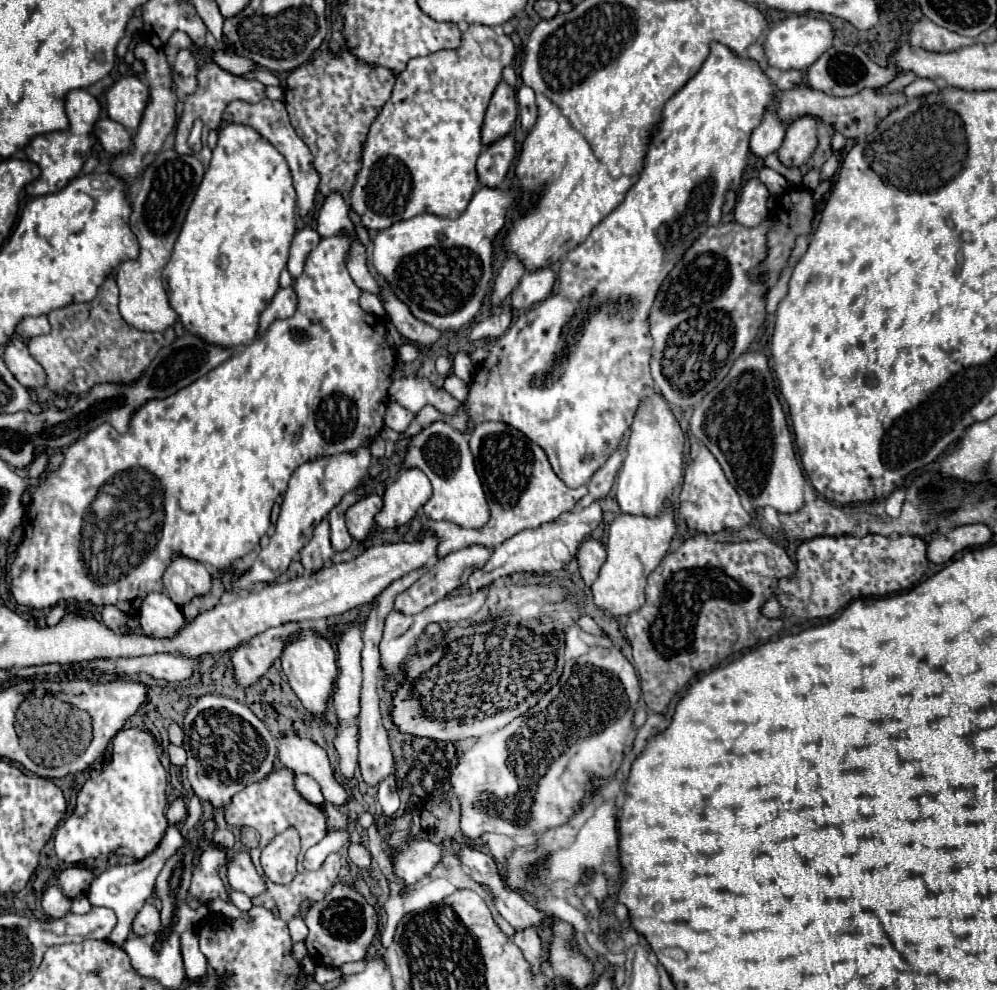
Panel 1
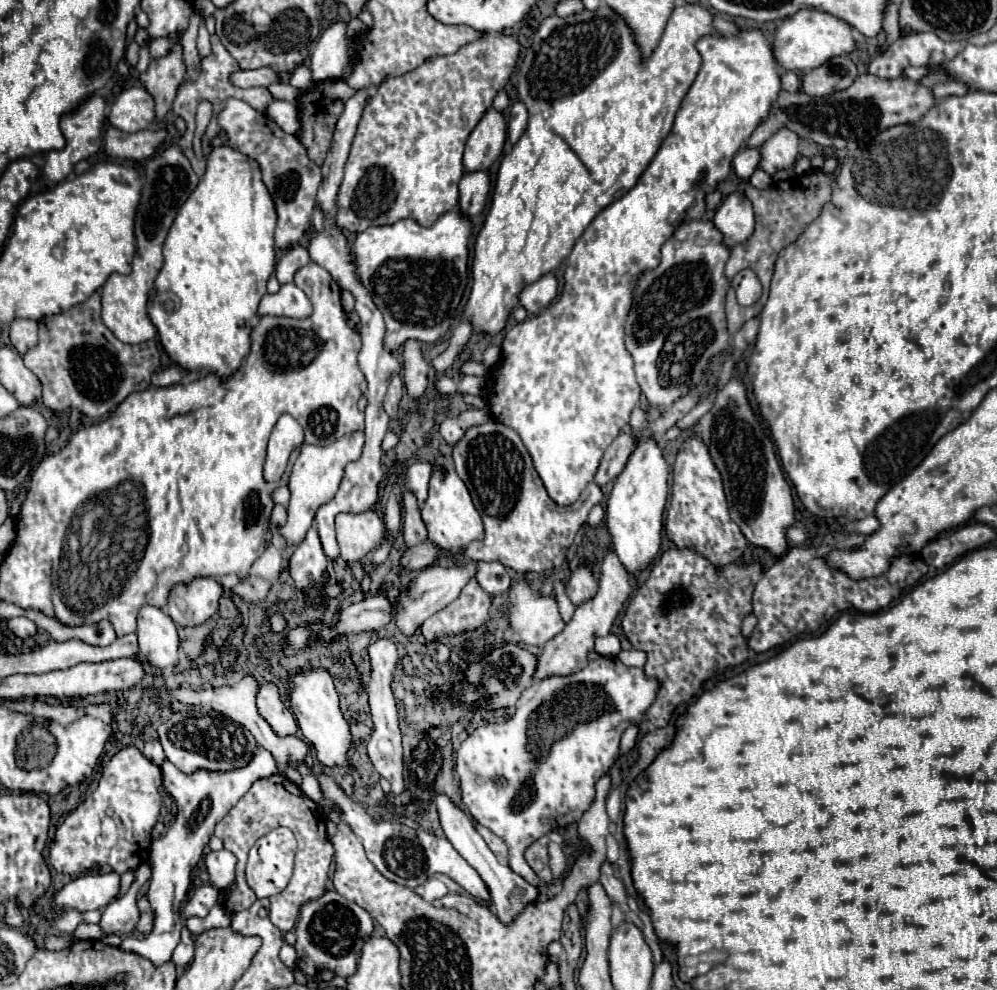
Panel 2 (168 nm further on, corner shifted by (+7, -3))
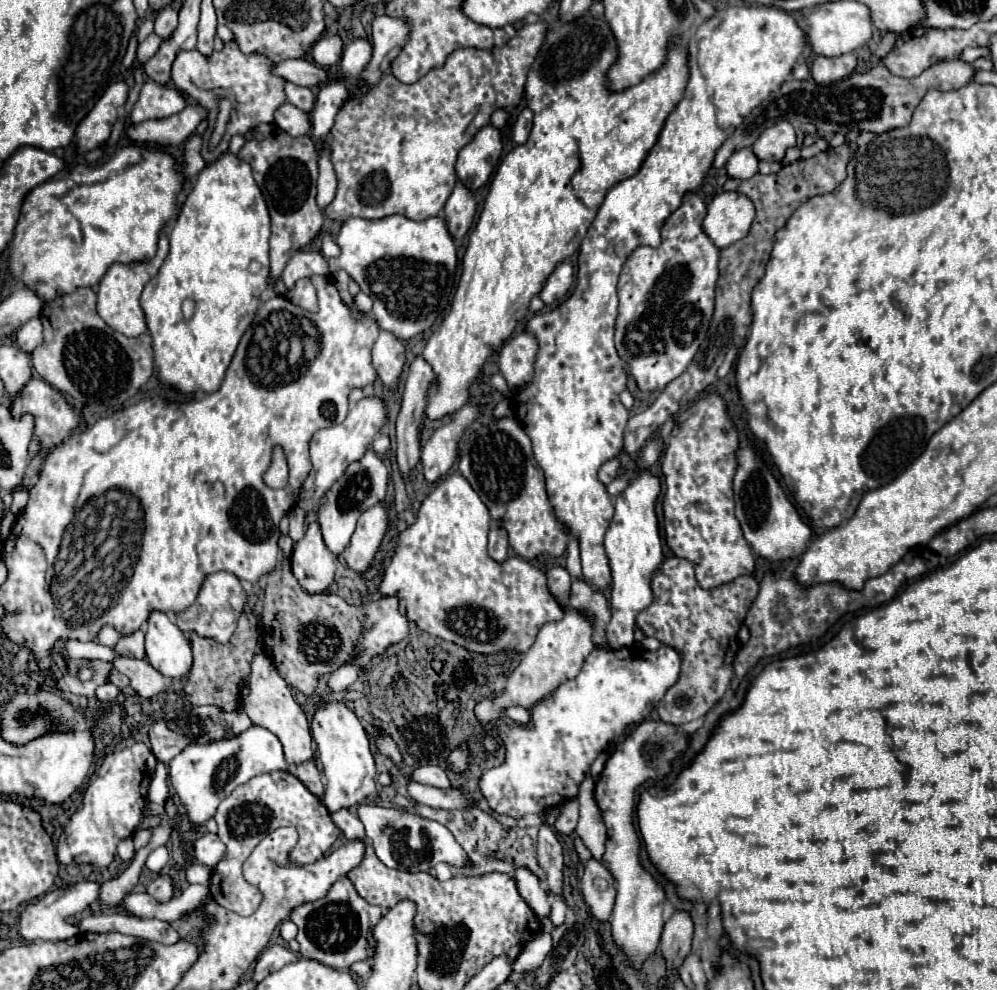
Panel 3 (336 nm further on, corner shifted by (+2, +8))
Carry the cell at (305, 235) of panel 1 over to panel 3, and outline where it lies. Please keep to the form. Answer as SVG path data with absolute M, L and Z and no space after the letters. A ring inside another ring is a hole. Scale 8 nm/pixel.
M300 249L292 255L288 265L282 271L282 281L290 289L298 279L312 277L312 275L328 275L328 261L324 261L322 253Z

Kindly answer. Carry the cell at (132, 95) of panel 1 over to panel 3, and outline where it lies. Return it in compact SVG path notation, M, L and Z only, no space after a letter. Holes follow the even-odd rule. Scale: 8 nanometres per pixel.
M146 81L140 89L140 97L130 111L132 123L142 123L148 119L162 119L174 113L180 113L186 107L186 99L180 91L158 85L154 81Z

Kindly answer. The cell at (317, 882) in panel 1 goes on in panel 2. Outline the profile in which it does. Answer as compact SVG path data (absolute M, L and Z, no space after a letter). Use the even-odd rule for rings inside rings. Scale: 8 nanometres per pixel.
M275 774L269 778L261 778L253 782L249 792L227 812L227 816L215 826L215 836L223 840L225 850L233 852L237 858L237 870L235 870L235 888L221 890L225 902L223 908L227 910L229 916L235 916L241 910L247 910L255 902L253 890L245 882L245 862L247 862L247 852L251 846L271 830L287 826L299 844L297 856L295 856L295 874L289 882L289 886L283 890L283 894L277 894L271 898L271 922L281 930L289 932L295 926L295 920L299 916L299 908L309 902L319 898L325 892L325 884L329 880L329 864L333 858L333 844L327 838L327 822L323 818L321 806L313 804L297 784L287 780L283 774Z

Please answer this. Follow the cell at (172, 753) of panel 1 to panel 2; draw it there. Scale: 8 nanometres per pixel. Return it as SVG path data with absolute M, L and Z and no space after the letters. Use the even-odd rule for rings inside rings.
M257 748L257 752L253 754L253 758L247 766L235 768L229 772L195 770L193 774L183 774L173 764L169 764L169 760L165 760L161 764L161 774L163 774L165 790L173 796L173 800L177 804L177 818L175 818L173 826L167 830L167 834L151 844L149 858L153 862L153 866L151 866L153 874L151 874L151 886L147 892L147 898L155 912L155 928L145 938L127 936L121 946L127 952L137 952L137 954L149 958L157 966L169 962L175 946L179 944L179 936L181 936L181 928L183 928L181 918L179 918L179 908L181 908L181 902L185 900L189 884L191 884L191 870L203 856L203 848L209 842L209 836L213 834L215 824L237 804L237 800L251 788L251 784L255 780L279 774L279 768L269 750Z

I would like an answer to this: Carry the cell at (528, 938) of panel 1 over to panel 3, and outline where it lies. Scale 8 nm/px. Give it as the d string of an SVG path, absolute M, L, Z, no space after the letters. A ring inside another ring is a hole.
M434 765L418 767L418 769L412 773L412 779L418 781L418 783L424 783L424 785L438 787L438 789L450 789L450 787L452 787L446 771L440 769L440 767L434 767Z

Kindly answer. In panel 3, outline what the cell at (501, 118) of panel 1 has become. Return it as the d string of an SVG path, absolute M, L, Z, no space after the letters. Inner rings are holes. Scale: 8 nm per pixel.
M488 123L474 135L474 139L468 145L460 149L456 163L458 179L466 183L472 191L476 191L490 179L494 167L498 165L500 155L502 155L500 129Z

